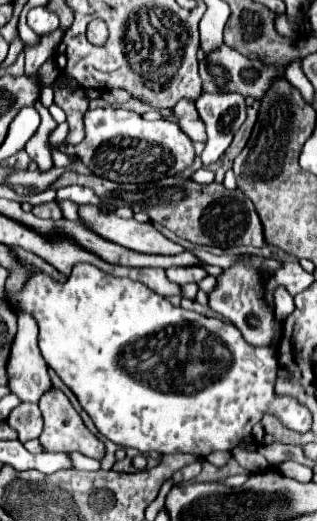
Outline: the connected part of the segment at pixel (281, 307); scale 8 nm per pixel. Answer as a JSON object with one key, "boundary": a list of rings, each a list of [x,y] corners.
{"boundary":[[[284,286],[276,288],[274,292],[276,292],[276,294],[274,294],[274,302],[276,302],[274,314],[276,314],[276,318],[282,322],[282,320],[284,320],[286,316],[290,316],[290,312],[294,310],[294,296],[290,296]]]}

